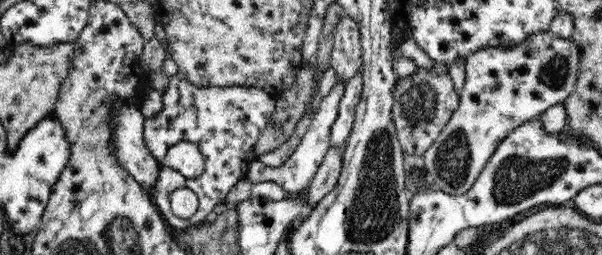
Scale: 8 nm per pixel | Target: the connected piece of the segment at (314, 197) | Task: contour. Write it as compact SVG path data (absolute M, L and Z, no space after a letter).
M345 144L343 146L337 146L333 150L328 148L327 154L325 154L325 160L319 166L319 170L315 172L315 178L311 182L311 188L309 188L309 192L305 196L306 204L310 208L314 209L320 203L320 200L337 186L344 146Z

